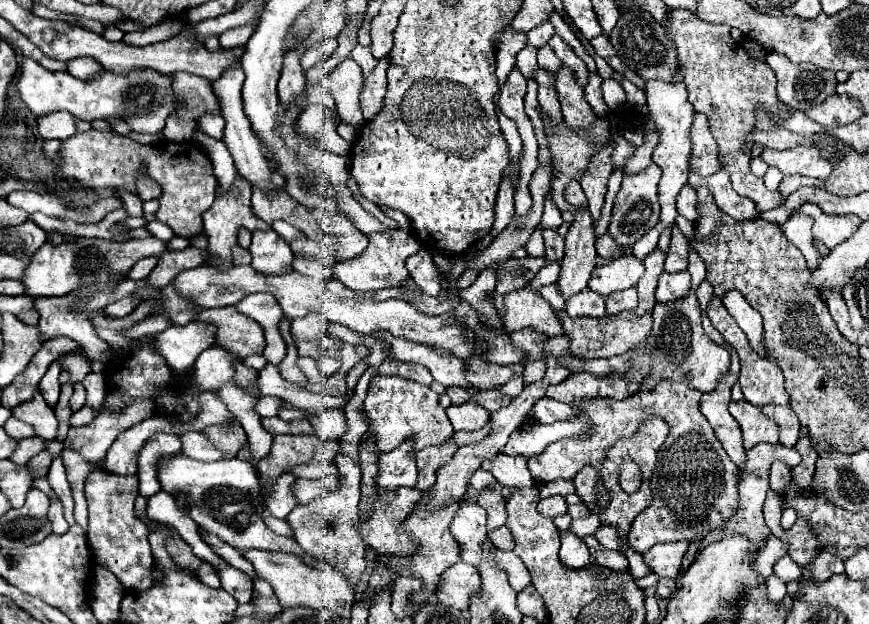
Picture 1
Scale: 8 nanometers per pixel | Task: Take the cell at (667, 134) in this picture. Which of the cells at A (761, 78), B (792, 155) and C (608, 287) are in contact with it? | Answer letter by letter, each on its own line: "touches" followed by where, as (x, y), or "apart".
A: touches (686, 94)
B: apart
C: touches (636, 257)

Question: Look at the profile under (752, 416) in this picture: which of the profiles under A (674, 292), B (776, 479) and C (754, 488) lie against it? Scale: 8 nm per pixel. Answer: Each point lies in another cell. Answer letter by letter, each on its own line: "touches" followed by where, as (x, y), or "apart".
A: apart
B: apart
C: touches (760, 443)

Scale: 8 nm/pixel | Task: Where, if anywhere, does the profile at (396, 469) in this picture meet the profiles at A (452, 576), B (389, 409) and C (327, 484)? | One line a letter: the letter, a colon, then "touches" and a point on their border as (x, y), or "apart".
A: apart
B: touches (399, 445)
C: apart

